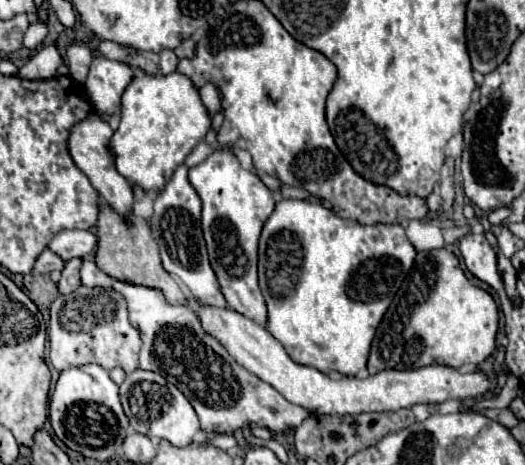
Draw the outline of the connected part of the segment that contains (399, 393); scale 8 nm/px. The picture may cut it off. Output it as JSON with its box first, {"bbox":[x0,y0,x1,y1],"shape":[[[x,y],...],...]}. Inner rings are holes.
{"bbox":[198,306,490,414],"shape":[[[198,306],[198,316],[202,326],[218,338],[232,358],[240,362],[246,370],[256,374],[266,384],[274,386],[288,402],[306,408],[312,414],[360,414],[360,412],[388,412],[400,408],[412,408],[416,404],[440,404],[452,398],[476,398],[490,390],[490,378],[480,372],[458,372],[456,368],[444,364],[432,364],[418,370],[382,370],[364,380],[352,376],[330,378],[328,374],[294,362],[284,346],[262,326],[248,322],[242,314],[234,310],[208,310],[208,306]]]}

